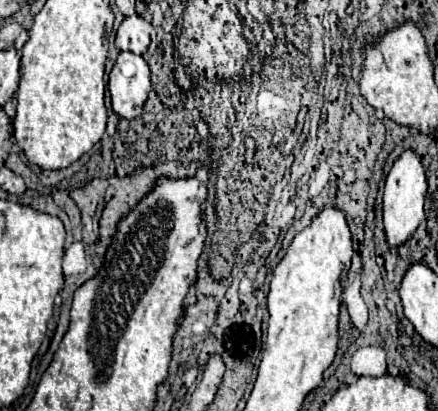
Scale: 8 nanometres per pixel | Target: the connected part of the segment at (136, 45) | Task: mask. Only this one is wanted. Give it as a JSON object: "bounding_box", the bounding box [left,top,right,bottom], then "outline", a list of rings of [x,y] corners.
{"bounding_box":[116,16,152,54],"outline":[[[142,16],[124,18],[124,22],[116,32],[116,48],[134,54],[144,54],[150,46],[150,32],[152,24],[146,22]]]}

